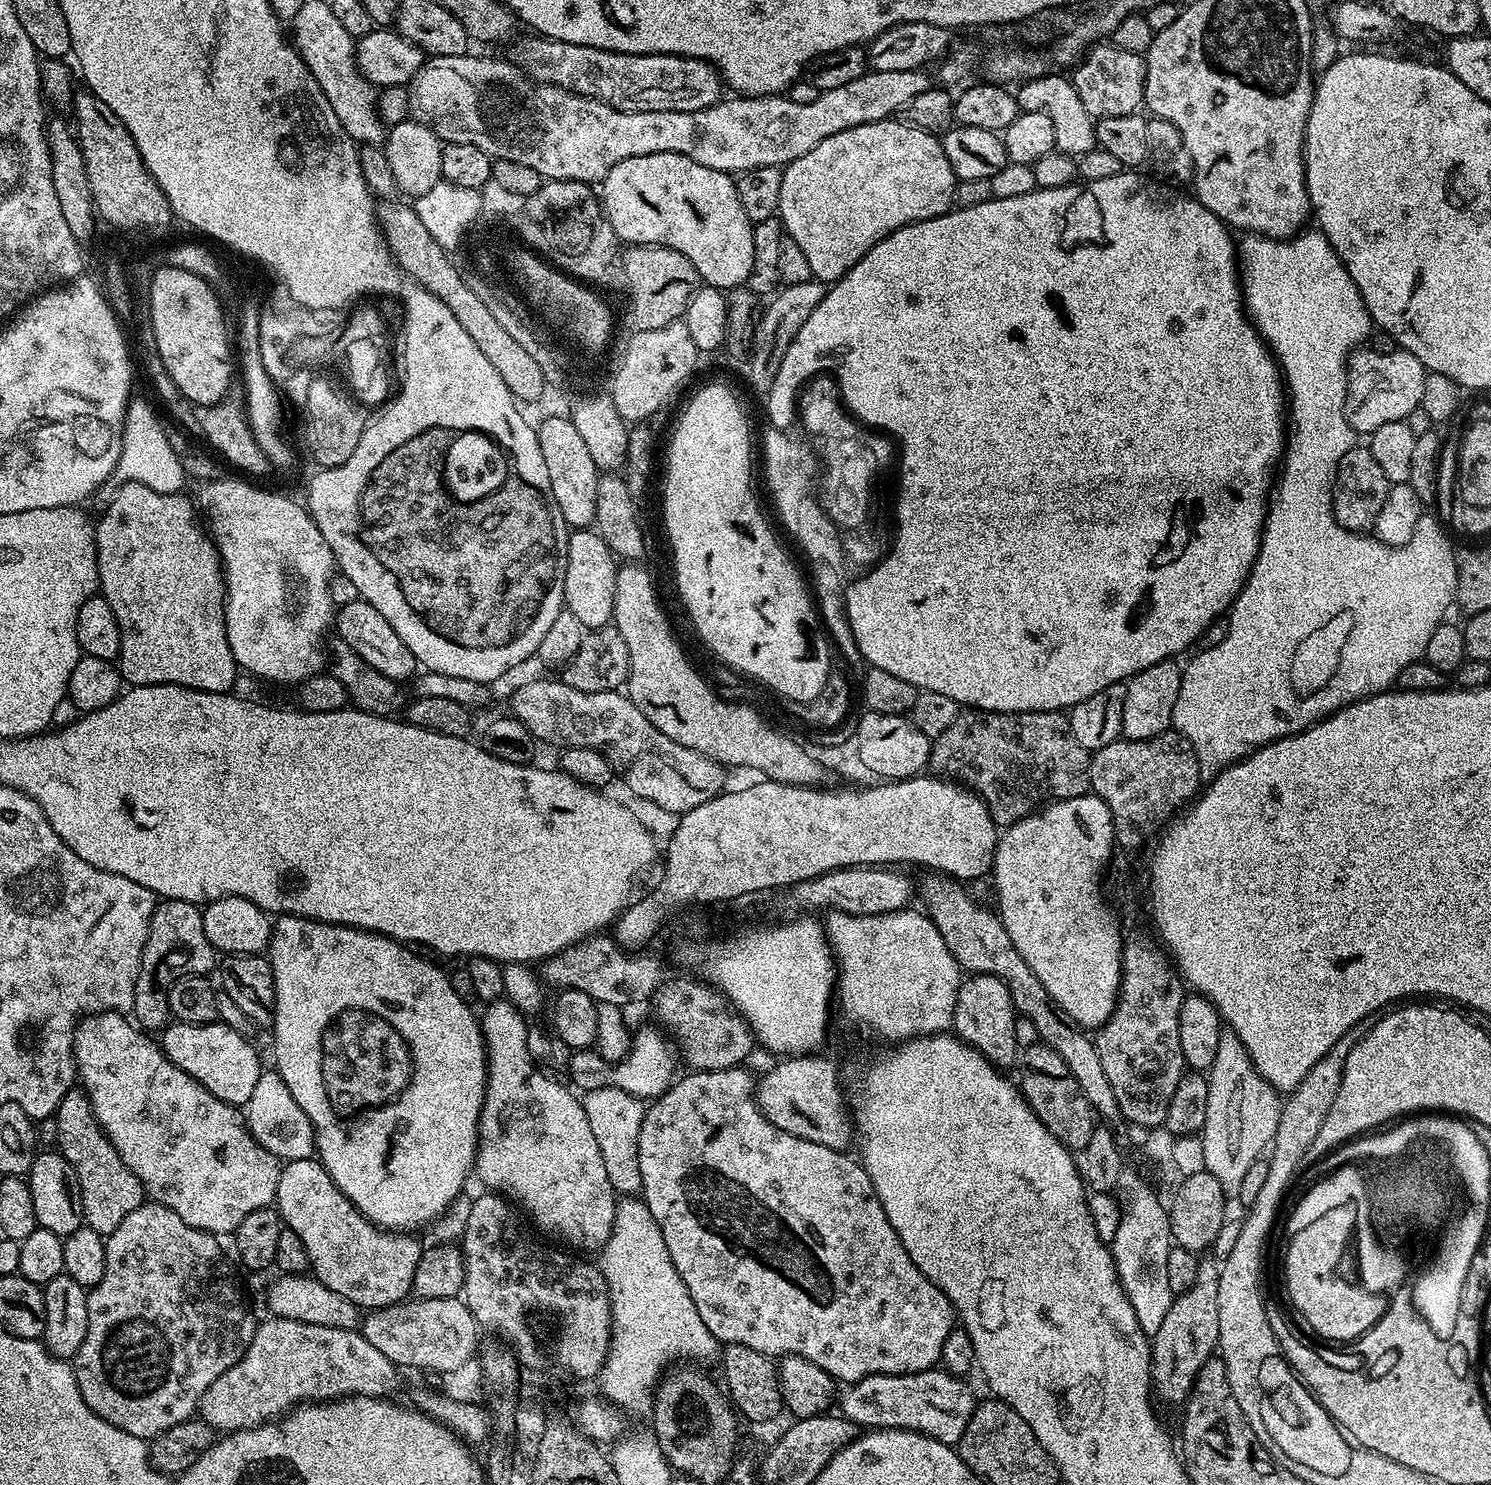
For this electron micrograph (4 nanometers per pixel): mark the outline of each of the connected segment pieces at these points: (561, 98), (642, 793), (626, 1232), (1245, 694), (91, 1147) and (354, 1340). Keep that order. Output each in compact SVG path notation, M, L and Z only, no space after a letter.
M472 55L431 57L430 63L421 68L406 86L409 113L415 114L420 123L427 124L441 141L478 146L478 150L495 159L522 162L522 166L538 170L544 180L577 180L589 186L595 185L595 180L596 183L602 182L618 162L646 154L682 154L702 166L729 174L749 172L762 166L783 166L814 150L814 146L830 138L830 134L895 117L930 86L929 73L924 70L868 70L846 86L821 91L816 101L805 105L792 102L787 95L777 94L725 99L697 112L623 112L600 100L567 92L553 84L528 82L532 84L524 84L516 92L515 72L518 68L515 63L483 60Z
M563 679L532 680L512 692L511 715L524 723L537 741L557 744L557 749L593 748L603 752L617 773L624 772L622 781L639 797L641 801L657 804L661 810L673 814L683 814L694 810L694 806L702 806L710 798L719 796L725 791L725 765L711 760L709 756L698 754L698 750L690 750L662 734L638 706L628 699L623 691L599 692L590 694L582 690L574 690L564 684Z
M621 1195L617 1199L612 1233L598 1256L598 1267L612 1299L612 1337L598 1383L604 1391L603 1399L616 1408L625 1413L640 1412L644 1407L645 1411L653 1403L662 1373L675 1356L704 1360L718 1348L718 1341L706 1330L706 1322L702 1322L686 1282L674 1270L666 1238L662 1238L662 1230L643 1199L635 1195Z
M1319 230L1308 231L1301 231L1287 240L1271 240L1268 236L1248 234L1243 237L1245 240L1239 241L1238 244L1238 260L1242 265L1242 300L1256 331L1266 341L1271 355L1278 361L1279 371L1286 381L1287 395L1288 392L1292 395L1292 425L1289 428L1287 425L1286 428L1286 447L1282 452L1284 469L1280 472L1280 481L1277 484L1275 481L1274 491L1270 496L1268 518L1264 525L1264 535L1260 538L1256 561L1244 588L1236 595L1236 600L1226 613L1229 620L1226 638L1221 645L1213 649L1197 651L1197 656L1188 665L1185 663L1180 673L1180 693L1178 702L1174 702L1172 728L1186 737L1190 746L1194 746L1201 773L1208 778L1223 772L1237 760L1252 755L1263 744L1271 744L1272 741L1281 740L1284 736L1293 736L1306 730L1310 725L1325 720L1346 704L1353 704L1355 700L1364 700L1367 696L1376 696L1379 692L1389 691L1397 683L1400 673L1406 666L1424 660L1424 651L1430 642L1430 634L1434 634L1436 627L1447 617L1444 615L1447 614L1448 607L1453 607L1456 599L1458 552L1457 549L1452 549L1451 542L1444 537L1439 522L1432 517L1432 514L1426 514L1421 518L1414 530L1414 538L1410 538L1410 542L1402 548L1392 548L1389 544L1383 544L1368 534L1348 531L1336 521L1333 512L1333 495L1337 468L1346 452L1354 447L1354 440L1352 440L1354 433L1344 413L1344 403L1348 393L1348 357L1352 355L1357 345L1369 339L1374 325L1372 316L1364 305L1364 299L1360 297L1358 286L1354 286L1346 266L1338 258L1328 239Z
M73 1086L56 1107L54 1117L56 1123L55 1147L74 1166L74 1174L78 1178L84 1224L93 1228L98 1235L108 1237L122 1223L122 1218L130 1214L130 1210L138 1210L140 1204L145 1203L146 1193L142 1182L122 1162L118 1150L110 1142L110 1138L102 1130L96 1120L94 1110L90 1106L88 1096L79 1087Z
M272 1316L267 1319L261 1319L257 1323L256 1333L246 1350L246 1354L242 1354L242 1358L238 1362L234 1362L234 1366L230 1366L230 1370L226 1370L226 1374L222 1374L217 1378L210 1386L210 1390L206 1390L206 1394L202 1394L198 1409L199 1419L205 1420L217 1433L227 1434L229 1432L241 1432L243 1428L256 1428L259 1424L267 1424L291 1412L293 1408L305 1402L327 1402L346 1396L378 1396L388 1398L393 1395L391 1392L396 1388L397 1365L391 1364L386 1358L386 1354L381 1354L379 1350L374 1350L374 1346L370 1346L370 1342L366 1342L366 1338L361 1336L359 1331L350 1328L314 1325L310 1322L298 1322L297 1320L282 1318L281 1316Z

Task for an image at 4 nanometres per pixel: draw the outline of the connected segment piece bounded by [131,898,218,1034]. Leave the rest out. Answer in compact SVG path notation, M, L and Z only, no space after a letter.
M161 899L152 915L146 946L142 950L138 982L134 986L131 1015L135 1023L152 1034L167 1028L173 1019L168 992L174 982L187 976L208 976L215 964L217 967L218 953L210 938L206 938L203 911L185 900Z

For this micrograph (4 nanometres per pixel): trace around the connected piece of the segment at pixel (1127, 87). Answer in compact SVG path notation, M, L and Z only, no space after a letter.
M1100 42L1089 47L1075 65L1070 79L1086 110L1093 118L1105 120L1119 116L1134 116L1144 104L1146 86L1146 60L1144 56L1118 50L1110 42Z

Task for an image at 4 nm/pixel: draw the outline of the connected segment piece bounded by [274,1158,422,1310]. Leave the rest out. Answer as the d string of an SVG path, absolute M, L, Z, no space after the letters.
M319 1159L290 1160L281 1167L274 1207L279 1212L281 1221L290 1230L294 1230L298 1238L302 1238L311 1275L320 1280L322 1286L334 1290L334 1294L342 1294L342 1298L361 1310L388 1308L391 1304L409 1299L422 1244L412 1237L415 1235L400 1230L385 1230L367 1220L332 1181Z

